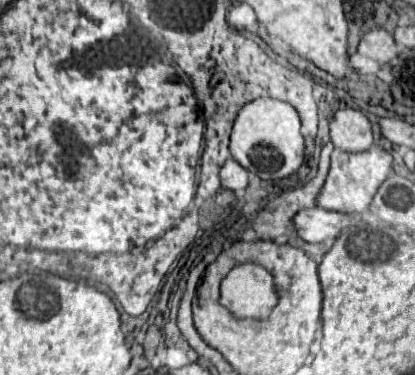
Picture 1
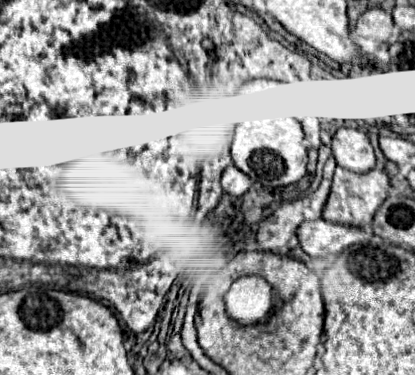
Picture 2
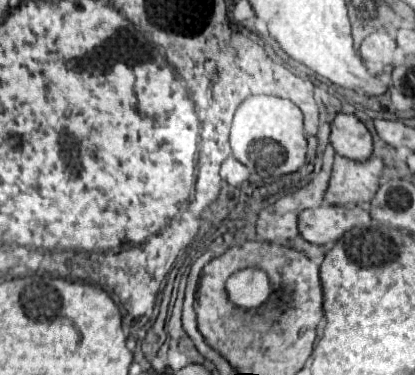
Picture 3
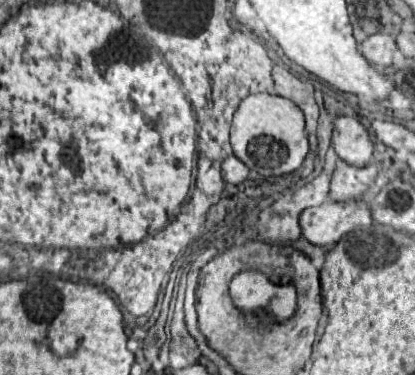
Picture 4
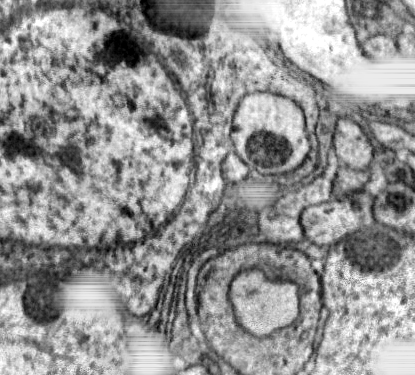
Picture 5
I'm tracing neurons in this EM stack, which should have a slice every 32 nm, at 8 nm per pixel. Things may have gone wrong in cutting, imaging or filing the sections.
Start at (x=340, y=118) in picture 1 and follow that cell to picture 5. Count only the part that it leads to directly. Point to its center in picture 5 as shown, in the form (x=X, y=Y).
(x=353, y=148)

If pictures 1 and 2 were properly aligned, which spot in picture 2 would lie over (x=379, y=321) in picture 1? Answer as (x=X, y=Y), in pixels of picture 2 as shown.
(x=381, y=338)

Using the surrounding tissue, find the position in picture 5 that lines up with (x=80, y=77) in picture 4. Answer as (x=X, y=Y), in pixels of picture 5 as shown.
(x=80, y=77)

